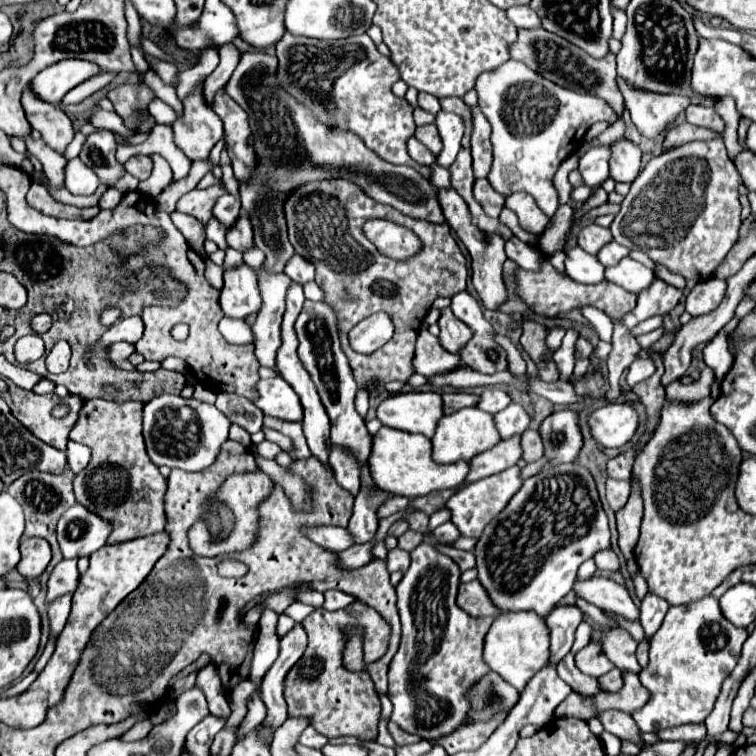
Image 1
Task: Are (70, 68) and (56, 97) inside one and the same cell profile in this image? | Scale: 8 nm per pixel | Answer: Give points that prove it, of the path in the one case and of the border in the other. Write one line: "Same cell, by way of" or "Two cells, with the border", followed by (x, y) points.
Same cell, by way of (60, 83)

